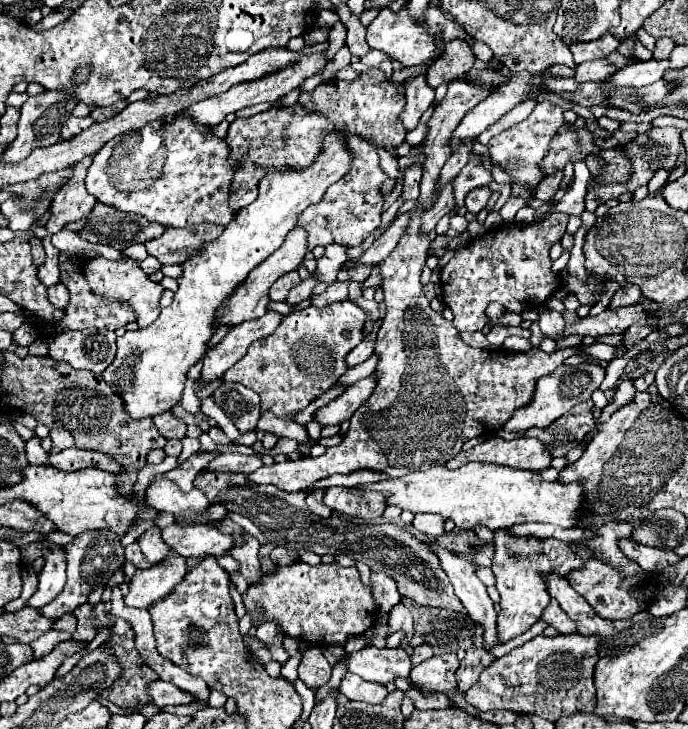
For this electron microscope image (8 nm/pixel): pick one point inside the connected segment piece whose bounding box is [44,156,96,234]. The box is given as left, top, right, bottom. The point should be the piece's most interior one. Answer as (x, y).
(73, 202)

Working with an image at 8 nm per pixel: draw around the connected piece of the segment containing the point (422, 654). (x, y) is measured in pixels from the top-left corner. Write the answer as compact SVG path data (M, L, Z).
M422 644L422 646L414 648L414 652L412 652L410 660L412 661L412 666L414 667L420 664L420 662L424 662L424 660L430 660L432 656L434 656L434 652L432 652L432 646L430 646L430 644Z

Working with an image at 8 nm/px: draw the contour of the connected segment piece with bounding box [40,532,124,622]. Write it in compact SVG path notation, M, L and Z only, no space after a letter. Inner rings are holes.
M84 532L76 536L74 542L68 544L64 550L66 550L66 560L68 560L68 582L56 600L40 608L42 616L48 616L54 622L62 618L64 614L74 612L80 604L86 604L94 586L108 582L107 578L99 576L104 572L109 573L111 569L112 572L116 572L120 562L124 562L124 548L120 544L120 536L116 536L114 532Z

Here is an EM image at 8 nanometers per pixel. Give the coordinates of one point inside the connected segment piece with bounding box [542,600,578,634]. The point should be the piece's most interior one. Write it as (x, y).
(553, 614)

